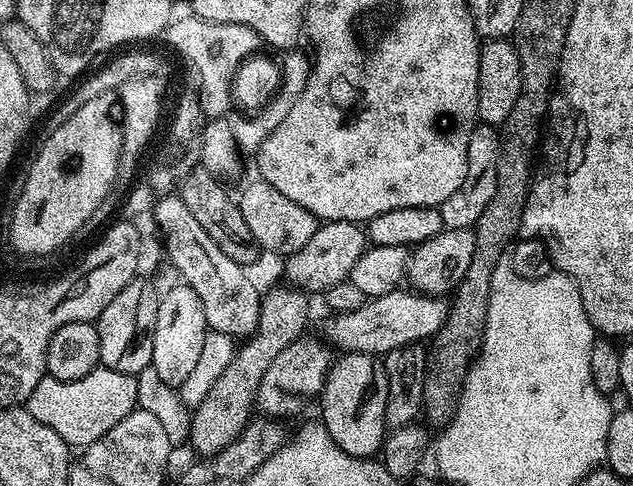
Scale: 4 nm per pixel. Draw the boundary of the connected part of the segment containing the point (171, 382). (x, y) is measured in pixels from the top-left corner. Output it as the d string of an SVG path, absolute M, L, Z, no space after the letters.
M183 283L171 288L157 303L155 327L152 331L152 359L150 367L169 387L176 389L195 369L203 343L209 332L206 315L203 314L195 291Z

